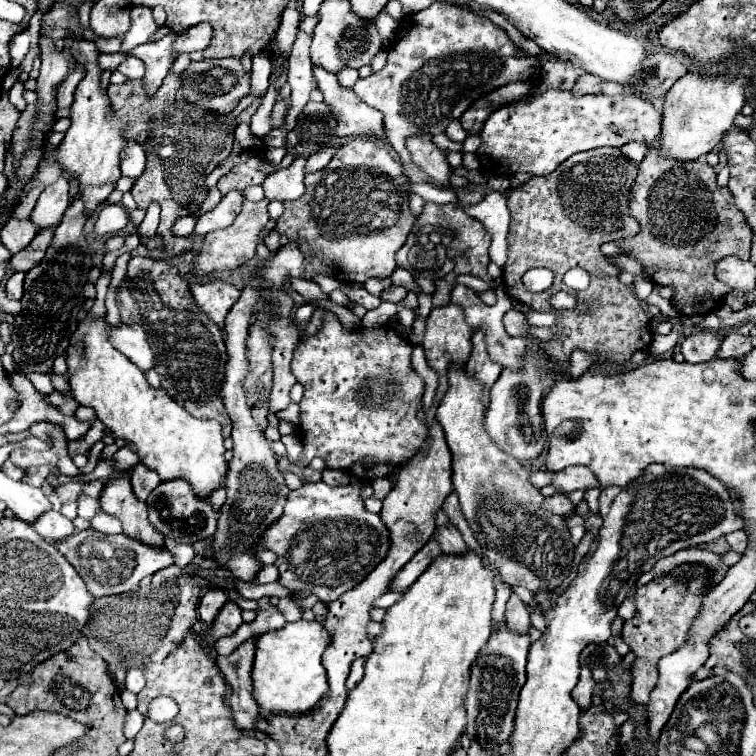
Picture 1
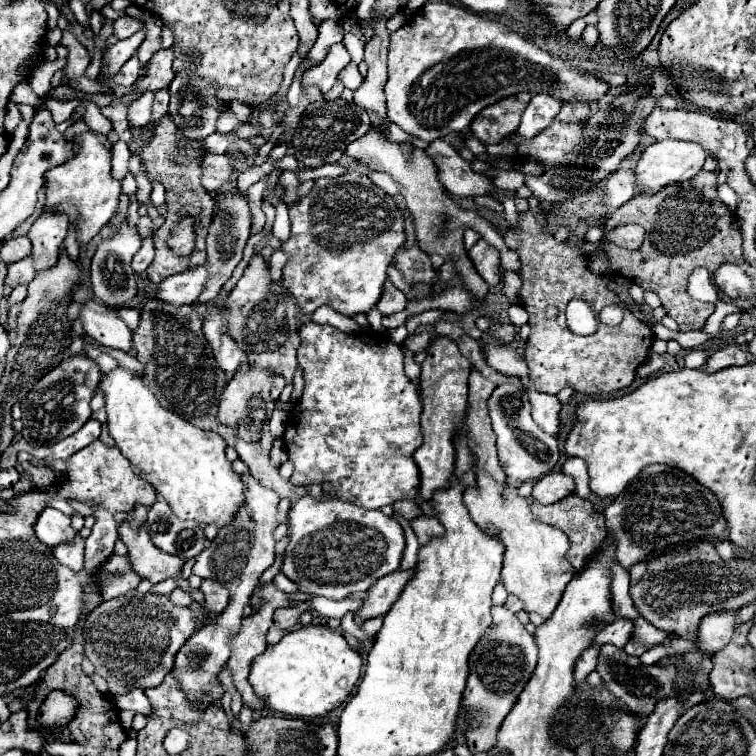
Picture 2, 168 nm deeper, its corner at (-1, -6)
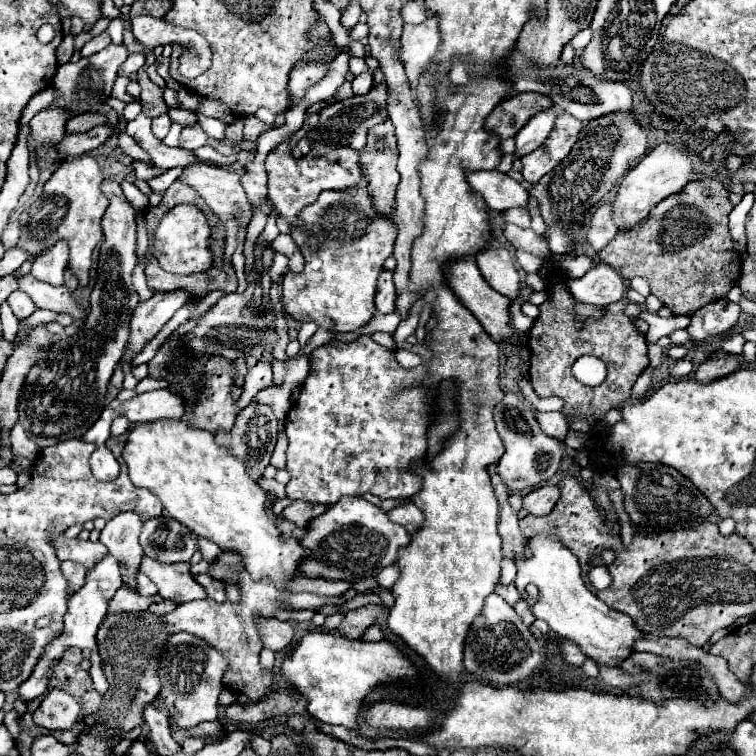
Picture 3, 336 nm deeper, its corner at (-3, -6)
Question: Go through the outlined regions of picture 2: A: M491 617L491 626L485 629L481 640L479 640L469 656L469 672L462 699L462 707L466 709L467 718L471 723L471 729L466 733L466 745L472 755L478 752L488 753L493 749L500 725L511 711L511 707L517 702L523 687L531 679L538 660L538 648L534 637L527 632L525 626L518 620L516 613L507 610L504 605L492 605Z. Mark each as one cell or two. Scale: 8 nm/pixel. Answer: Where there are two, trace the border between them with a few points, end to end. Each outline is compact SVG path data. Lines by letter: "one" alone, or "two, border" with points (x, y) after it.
A: one

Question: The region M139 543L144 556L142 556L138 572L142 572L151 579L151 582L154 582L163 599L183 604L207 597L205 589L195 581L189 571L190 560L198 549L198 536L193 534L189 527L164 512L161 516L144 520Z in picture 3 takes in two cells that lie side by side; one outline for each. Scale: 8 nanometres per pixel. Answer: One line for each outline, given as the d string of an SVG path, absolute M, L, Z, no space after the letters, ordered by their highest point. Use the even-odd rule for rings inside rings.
M164 512L161 516L144 520L139 543L144 555L161 563L190 562L198 549L198 536Z
M144 555L138 572L142 572L151 579L151 582L154 582L163 599L183 604L207 597L205 589L190 574L190 567L190 562L164 564Z

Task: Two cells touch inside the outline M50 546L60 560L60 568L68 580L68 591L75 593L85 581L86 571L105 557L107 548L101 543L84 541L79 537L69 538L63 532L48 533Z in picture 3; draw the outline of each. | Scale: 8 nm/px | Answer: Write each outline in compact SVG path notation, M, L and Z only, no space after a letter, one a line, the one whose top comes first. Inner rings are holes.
M51 530L48 533L50 546L54 548L54 554L60 561L72 561L82 564L88 570L105 557L107 548L101 543L84 541L79 537L69 538L63 532Z
M60 561L60 568L63 572L65 579L68 580L68 591L75 593L81 588L82 583L85 581L86 569L82 564L72 561Z

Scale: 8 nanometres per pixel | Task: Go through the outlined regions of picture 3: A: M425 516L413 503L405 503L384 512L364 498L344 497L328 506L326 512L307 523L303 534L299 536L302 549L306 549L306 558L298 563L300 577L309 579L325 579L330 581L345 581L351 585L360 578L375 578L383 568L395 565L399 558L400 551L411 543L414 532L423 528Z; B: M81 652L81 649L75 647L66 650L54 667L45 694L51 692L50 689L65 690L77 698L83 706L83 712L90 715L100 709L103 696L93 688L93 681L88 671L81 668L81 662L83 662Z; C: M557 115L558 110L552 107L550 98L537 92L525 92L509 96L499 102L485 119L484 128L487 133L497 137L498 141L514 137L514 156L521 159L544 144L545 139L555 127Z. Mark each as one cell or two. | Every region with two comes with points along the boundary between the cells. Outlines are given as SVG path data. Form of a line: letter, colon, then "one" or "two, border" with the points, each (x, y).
A: two, border (386, 513), (392, 521), (400, 524), (411, 535)
B: one
C: two, border (551, 107), (538, 110), (517, 131), (514, 137)

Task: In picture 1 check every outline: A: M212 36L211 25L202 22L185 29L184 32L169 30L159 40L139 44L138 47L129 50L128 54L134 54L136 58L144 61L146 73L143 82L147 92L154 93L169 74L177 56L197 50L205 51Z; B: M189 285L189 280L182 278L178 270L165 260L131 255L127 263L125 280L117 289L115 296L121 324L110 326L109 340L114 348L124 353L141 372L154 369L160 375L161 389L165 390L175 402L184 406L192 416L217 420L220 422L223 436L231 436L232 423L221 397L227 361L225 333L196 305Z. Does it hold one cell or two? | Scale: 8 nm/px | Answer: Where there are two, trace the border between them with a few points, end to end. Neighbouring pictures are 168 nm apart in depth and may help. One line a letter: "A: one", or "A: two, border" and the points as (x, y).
A: two, border (182, 32), (173, 43), (174, 47), (181, 52)
B: two, border (121, 323), (136, 322), (141, 326), (153, 351), (156, 362), (154, 368)

